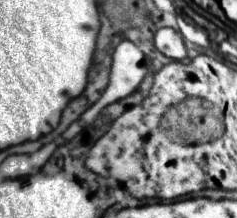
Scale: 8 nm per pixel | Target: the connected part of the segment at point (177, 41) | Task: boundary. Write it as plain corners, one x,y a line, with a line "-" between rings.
170,27
158,29
156,35
154,35
154,45
156,45
156,49
160,53
164,53
170,59
176,59
176,61
186,59
184,39
182,39
182,35
176,29
170,29

